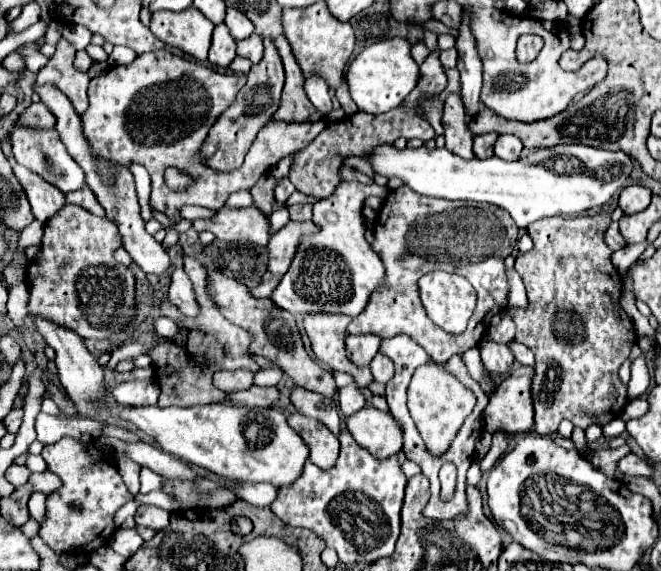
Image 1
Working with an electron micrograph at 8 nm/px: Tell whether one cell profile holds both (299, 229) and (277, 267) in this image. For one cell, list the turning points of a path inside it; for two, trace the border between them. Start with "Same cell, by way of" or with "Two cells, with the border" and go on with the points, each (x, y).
Same cell, by way of (280, 249), (278, 265)

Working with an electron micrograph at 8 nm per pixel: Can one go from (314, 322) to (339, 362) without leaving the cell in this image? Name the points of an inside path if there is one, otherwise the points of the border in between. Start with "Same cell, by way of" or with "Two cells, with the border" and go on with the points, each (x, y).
Same cell, by way of (333, 346)

